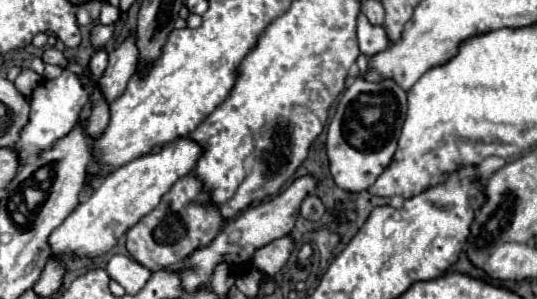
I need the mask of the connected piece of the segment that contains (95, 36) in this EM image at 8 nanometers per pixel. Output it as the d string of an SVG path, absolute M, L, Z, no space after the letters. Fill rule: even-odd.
M96 24L90 32L90 44L94 46L94 50L104 50L108 40L114 36L114 24L112 26L104 26L104 24Z

